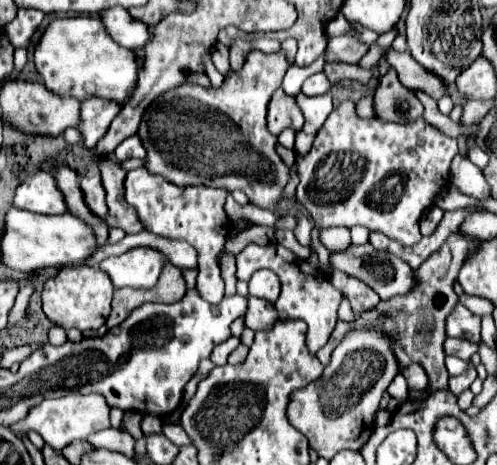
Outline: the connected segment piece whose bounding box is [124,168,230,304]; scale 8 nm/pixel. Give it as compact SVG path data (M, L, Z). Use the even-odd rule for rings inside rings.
M144 168L130 170L124 180L124 198L132 204L146 224L148 232L164 238L178 238L190 242L198 252L198 292L210 302L218 304L224 298L224 280L218 268L218 256L224 250L224 242L230 234L230 224L224 212L228 190L224 188L208 188L208 186L174 186L160 176L152 176L144 172Z

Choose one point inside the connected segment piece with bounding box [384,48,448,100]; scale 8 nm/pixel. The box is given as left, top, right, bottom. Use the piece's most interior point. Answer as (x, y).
(410, 73)

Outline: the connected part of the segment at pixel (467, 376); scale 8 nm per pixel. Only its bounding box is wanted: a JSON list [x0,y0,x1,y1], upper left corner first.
[450,362,476,394]

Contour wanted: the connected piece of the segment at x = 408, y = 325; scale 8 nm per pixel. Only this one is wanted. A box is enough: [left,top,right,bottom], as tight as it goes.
[318,230,480,392]

